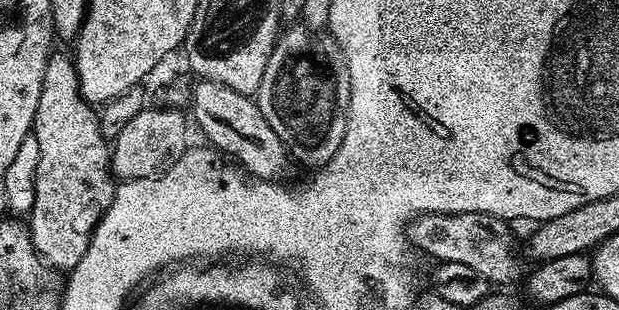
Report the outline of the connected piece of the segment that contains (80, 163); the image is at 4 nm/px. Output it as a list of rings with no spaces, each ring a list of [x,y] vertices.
[[[55,52],[47,59],[41,80],[41,96],[37,100],[33,142],[34,138],[35,146],[39,149],[39,159],[35,162],[35,195],[31,198],[31,239],[39,257],[52,270],[70,272],[81,260],[81,256],[85,256],[85,248],[89,248],[89,240],[113,200],[117,182],[111,171],[109,142],[99,127],[96,107],[85,101],[79,93],[75,63],[68,55],[66,58]]]

